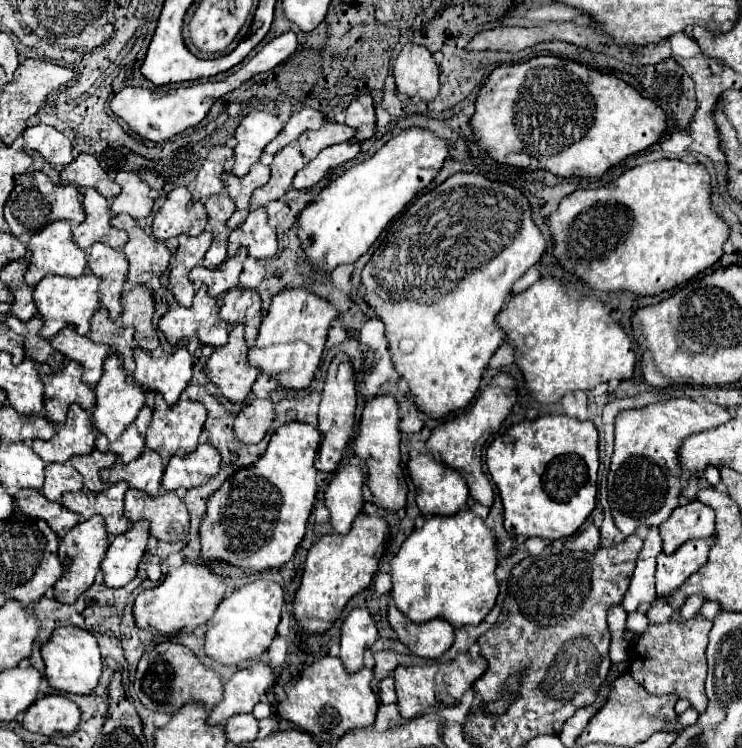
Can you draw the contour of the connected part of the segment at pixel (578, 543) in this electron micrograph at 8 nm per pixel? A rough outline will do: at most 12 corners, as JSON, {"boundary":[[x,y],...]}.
{"boundary":[[591,523],[565,543],[567,549],[595,551],[599,529]]}

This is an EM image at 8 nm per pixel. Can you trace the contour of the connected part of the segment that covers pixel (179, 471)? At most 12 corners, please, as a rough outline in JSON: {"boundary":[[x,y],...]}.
{"boundary":[[207,441],[171,457],[163,489],[207,483],[219,473],[221,455]]}

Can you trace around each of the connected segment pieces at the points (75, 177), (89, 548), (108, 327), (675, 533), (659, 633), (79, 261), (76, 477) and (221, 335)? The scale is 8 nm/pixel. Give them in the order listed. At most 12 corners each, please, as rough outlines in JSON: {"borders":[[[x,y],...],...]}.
{"borders":[[[81,153],[61,171],[63,183],[95,187],[103,197],[117,197],[93,155]],[[103,517],[75,525],[61,541],[67,575],[55,599],[75,603],[87,591],[109,535]],[[105,307],[91,317],[89,339],[107,343],[129,373],[135,331],[113,321]],[[699,501],[659,525],[663,553],[715,533],[715,511]],[[711,619],[653,623],[631,677],[651,695],[707,707]],[[71,223],[35,233],[27,283],[49,273],[79,277],[87,253],[75,245]],[[71,461],[45,467],[43,495],[59,501],[83,489],[83,477]],[[203,291],[191,307],[175,305],[159,329],[173,345],[197,339],[227,343],[231,325],[215,321],[219,305]]]}

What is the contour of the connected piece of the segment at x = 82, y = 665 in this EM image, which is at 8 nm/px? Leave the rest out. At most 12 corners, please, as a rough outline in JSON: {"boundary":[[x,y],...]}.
{"boundary":[[57,627],[43,645],[53,689],[87,695],[99,685],[97,639]]}

